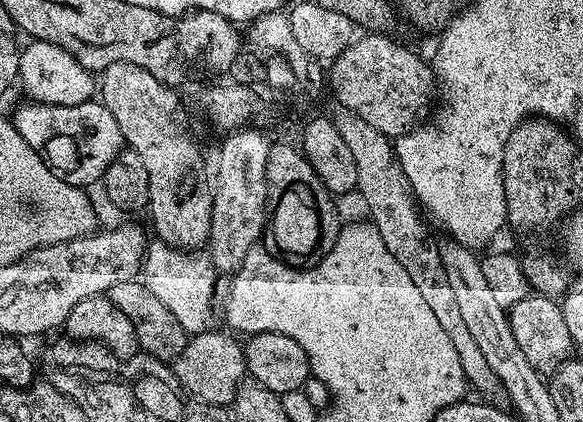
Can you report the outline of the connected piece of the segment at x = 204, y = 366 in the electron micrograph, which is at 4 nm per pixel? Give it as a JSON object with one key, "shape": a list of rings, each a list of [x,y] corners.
{"shape":[[[205,331],[189,336],[184,350],[176,356],[174,372],[185,393],[196,399],[203,399],[207,405],[231,406],[236,392],[245,380],[244,346],[231,332],[211,333]]]}

